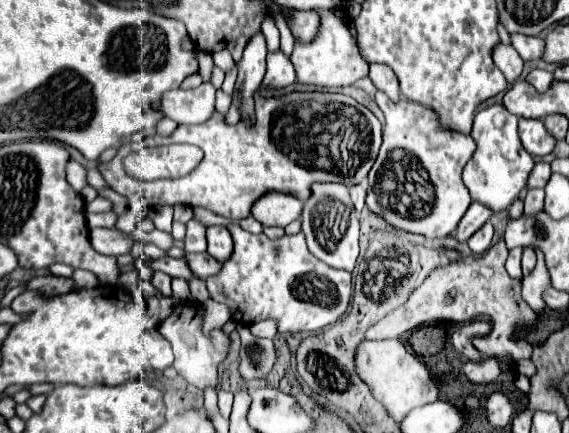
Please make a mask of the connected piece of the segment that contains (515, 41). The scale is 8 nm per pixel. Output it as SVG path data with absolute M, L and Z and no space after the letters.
M509 34L511 36L511 46L519 52L523 60L537 60L543 54L543 40L541 38L531 38L531 36L521 36L521 34Z

